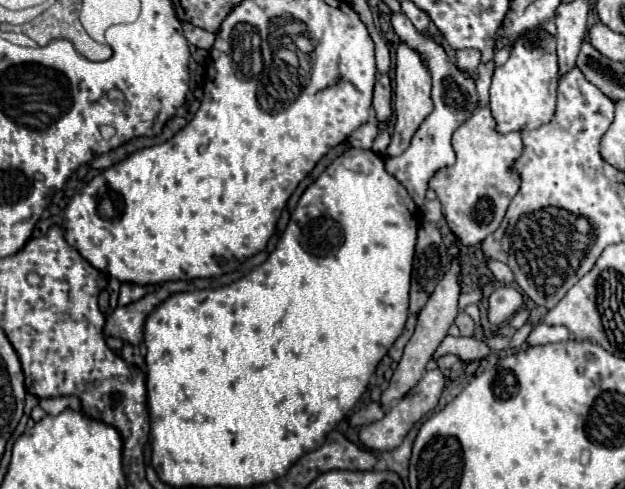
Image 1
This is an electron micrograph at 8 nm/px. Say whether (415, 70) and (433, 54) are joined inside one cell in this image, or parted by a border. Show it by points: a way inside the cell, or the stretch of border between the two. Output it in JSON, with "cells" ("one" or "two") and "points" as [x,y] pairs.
{"cells":"two","points":[[420,125],[433,110],[430,69],[426,66],[423,54],[420,54],[419,50],[414,50],[407,42],[401,41]]}

